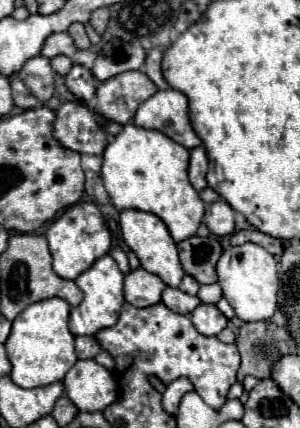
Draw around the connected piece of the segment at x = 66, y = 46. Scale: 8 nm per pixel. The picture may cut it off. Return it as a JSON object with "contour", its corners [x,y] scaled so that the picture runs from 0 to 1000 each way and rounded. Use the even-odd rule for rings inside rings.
{"contour":[[[203,75],[203,79],[170,79],[150,103],[143,103],[143,117],[137,126],[150,136],[177,136],[177,131],[197,131],[197,126],[217,126],[217,131],[243,131],[257,121],[250,103],[237,98],[237,84],[223,75]]]}

